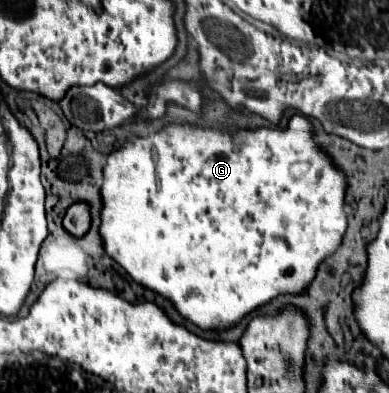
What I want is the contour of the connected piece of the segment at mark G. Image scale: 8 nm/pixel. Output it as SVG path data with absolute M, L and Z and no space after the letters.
M295 114L289 122L287 130L281 128L259 128L255 132L219 132L219 130L205 130L195 126L167 126L161 132L151 134L149 138L135 138L133 142L125 142L117 152L109 154L105 164L105 180L101 186L103 196L103 210L101 210L101 238L105 242L107 254L121 264L127 274L157 294L169 298L179 314L203 330L209 328L225 328L235 324L245 314L255 310L257 306L269 302L273 296L281 292L301 292L311 284L311 278L321 260L331 256L339 244L341 236L347 228L347 218L343 212L345 204L345 176L339 172L327 154L317 146L311 136L311 124L305 116Z

